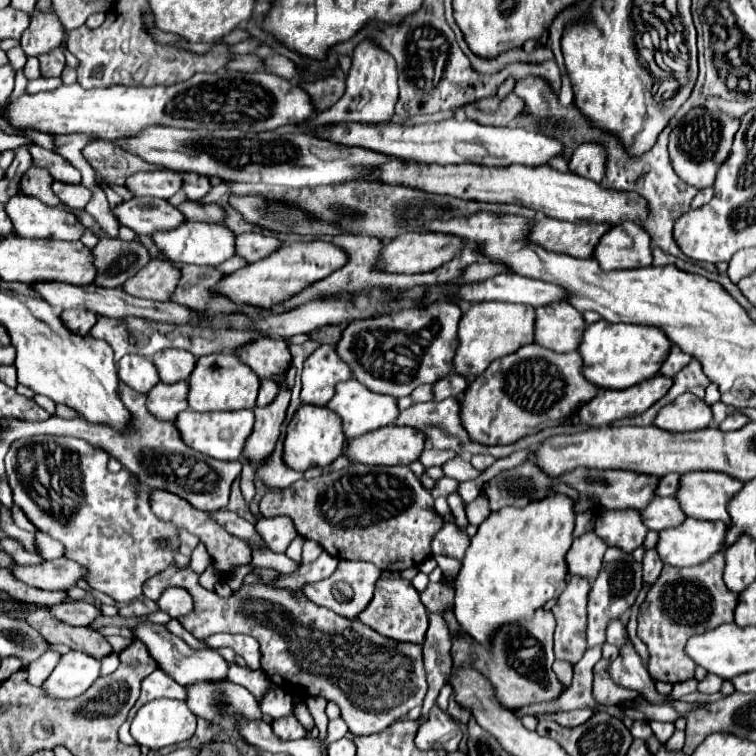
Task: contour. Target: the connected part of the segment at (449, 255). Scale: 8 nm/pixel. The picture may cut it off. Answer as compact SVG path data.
M411 231L411 233L399 235L397 239L391 239L383 247L379 265L381 265L381 269L395 271L395 273L423 273L423 271L437 269L443 263L451 261L465 247L467 247L467 243L463 239L459 239L457 235L441 235L441 233L433 233L433 231Z

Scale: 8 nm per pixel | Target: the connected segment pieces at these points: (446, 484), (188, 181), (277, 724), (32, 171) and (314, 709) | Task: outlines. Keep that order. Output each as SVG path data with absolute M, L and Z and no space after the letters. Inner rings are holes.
M443 477L443 479L439 479L437 481L437 485L435 485L435 489L431 491L431 495L433 497L439 497L439 495L449 495L449 493L453 493L453 491L457 491L457 487L459 487L459 481L457 479L451 479L451 477Z
M183 173L183 191L191 201L199 201L211 191L211 181L205 175L195 173Z
M293 715L275 719L271 725L275 735L279 735L279 739L303 739L307 735L307 729Z
M31 165L25 175L21 177L19 181L19 187L21 187L21 193L23 195L31 195L31 197L37 197L41 199L45 205L49 207L55 207L59 203L59 199L55 199L55 193L51 191L51 175L47 169L43 167L35 167Z
M309 697L306 699L308 709L313 716L315 726L319 730L319 738L325 739L329 719L325 713L327 701L322 697Z

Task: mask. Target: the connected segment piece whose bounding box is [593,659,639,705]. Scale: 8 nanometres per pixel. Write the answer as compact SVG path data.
M599 661L595 665L595 677L593 677L593 697L597 703L601 705L617 705L619 701L623 699L633 699L633 697L639 697L637 691L627 691L619 685L615 685L609 675L607 675L607 667L609 663L607 661Z

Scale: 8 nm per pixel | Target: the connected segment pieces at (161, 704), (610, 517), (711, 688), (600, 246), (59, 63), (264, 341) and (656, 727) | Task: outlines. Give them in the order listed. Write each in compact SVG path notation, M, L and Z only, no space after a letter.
M155 699L137 711L131 723L131 735L139 745L161 749L191 739L195 723L197 717L189 711L185 701Z
M621 509L621 511L601 511L595 519L595 533L607 541L607 545L617 545L623 551L635 551L643 545L647 535L641 511Z
M707 675L703 681L699 681L699 691L701 693L717 693L723 685L723 679L719 679L717 675Z
M635 223L611 227L597 243L593 259L603 271L637 269L651 265L651 237Z
M59 45L53 51L39 55L39 63L41 63L43 77L59 77L67 65L65 63L65 45Z
M257 337L253 343L241 345L235 355L239 361L249 365L259 377L275 379L289 369L291 353L283 339Z
M651 721L649 725L651 725L651 729L653 729L653 733L655 733L655 737L657 737L659 741L667 741L667 739L673 735L673 731L675 731L675 725L673 725L673 723Z

